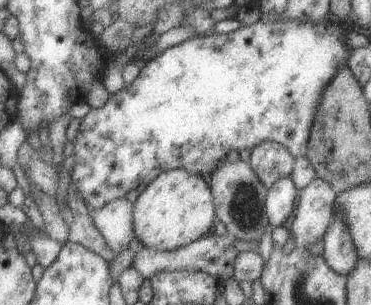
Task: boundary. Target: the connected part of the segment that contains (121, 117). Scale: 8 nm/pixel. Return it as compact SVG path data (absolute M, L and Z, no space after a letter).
M292 19L292 20L281 20L276 22L262 22L258 20L254 23L250 23L249 25L246 24L240 25L236 30L227 33L210 32L210 34L208 35L196 35L191 39L185 40L184 42L175 44L174 46L171 46L166 50L163 50L162 54L157 54L154 58L150 58L143 67L140 67L140 73L133 80L132 83L124 84L124 86L118 92L112 93L110 95L110 100L106 103L106 106L103 106L102 108L99 109L92 108L90 112L88 112L88 114L82 119L82 125L80 131L76 136L76 140L74 141L75 148L72 154L76 158L76 164L72 168L72 171L70 171L70 174L72 174L72 178L75 180L77 187L80 189L81 195L84 197L84 200L89 204L90 210L101 209L103 206L108 205L109 202L121 199L122 197L126 196L126 194L128 194L130 190L138 188L138 186L140 186L140 184L142 183L149 185L157 176L160 176L162 172L170 169L184 169L190 171L192 174L207 177L212 172L214 172L214 170L216 170L218 162L226 158L226 155L228 154L228 152L230 152L230 150L235 150L237 152L240 152L240 150L244 151L247 150L248 152L250 152L251 148L258 146L261 142L264 141L272 141L281 144L284 148L286 148L286 150L288 150L288 152L290 152L290 154L294 158L306 156L307 143L309 142L311 126L313 125L315 111L317 110L317 105L319 104L320 99L322 98L323 90L325 89L327 82L329 80L332 80L332 77L335 75L335 72L337 71L337 68L343 67L344 65L347 64L349 56L353 51L346 45L346 38L344 37L344 35L347 32L344 31L344 29L346 29L344 25L337 25L336 22L329 23L328 19L324 19L322 21L299 21L298 19L296 20Z

